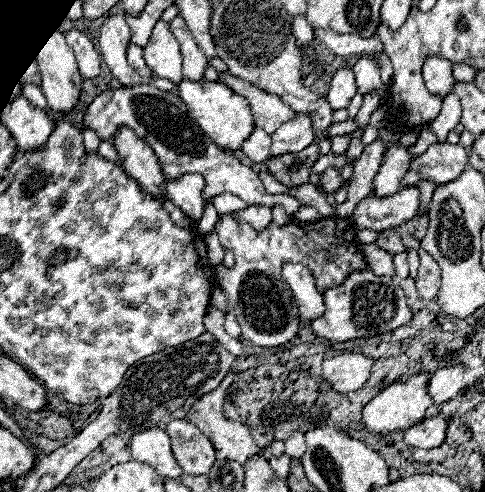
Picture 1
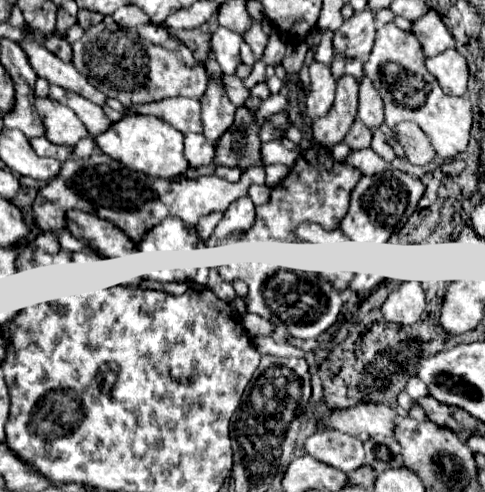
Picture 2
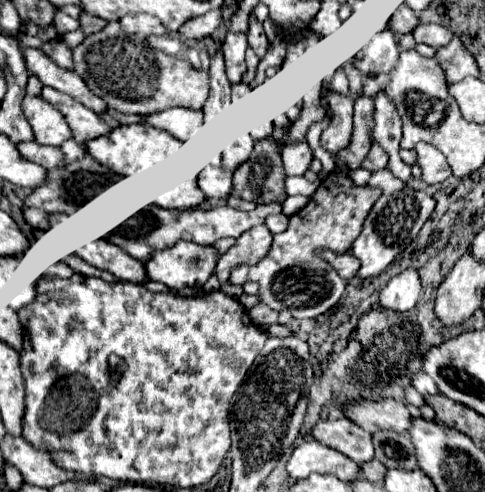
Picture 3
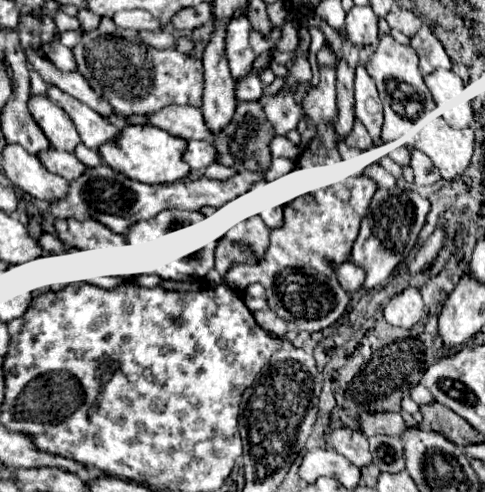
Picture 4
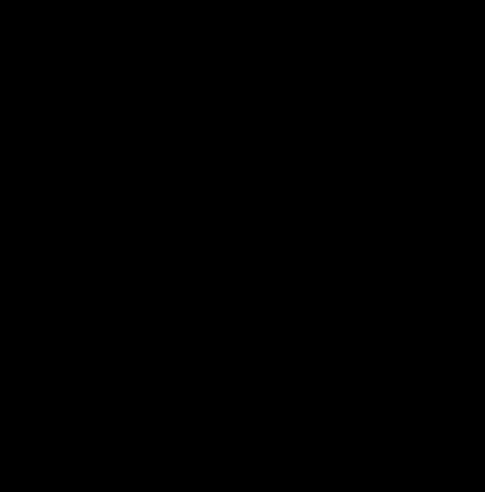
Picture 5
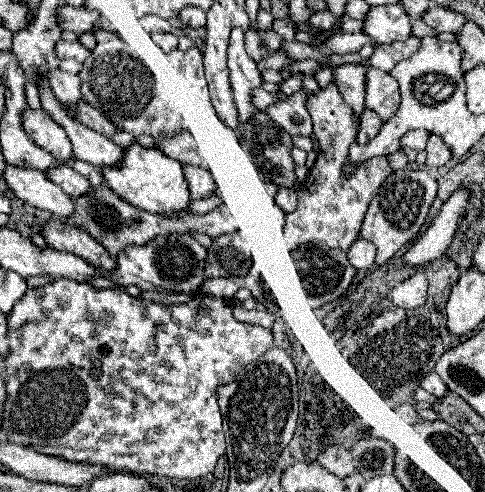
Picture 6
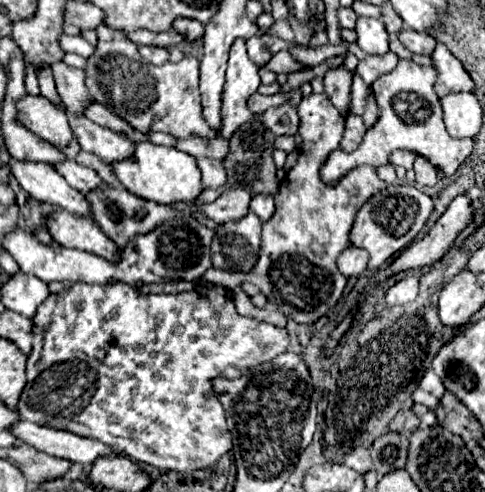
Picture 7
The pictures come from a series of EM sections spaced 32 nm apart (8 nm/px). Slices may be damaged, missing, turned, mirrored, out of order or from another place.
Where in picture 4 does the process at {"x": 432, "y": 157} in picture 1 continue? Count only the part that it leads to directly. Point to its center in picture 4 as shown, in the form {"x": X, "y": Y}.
{"x": 361, "y": 27}

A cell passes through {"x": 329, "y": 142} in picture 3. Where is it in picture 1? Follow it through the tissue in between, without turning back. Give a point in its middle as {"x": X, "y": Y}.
{"x": 394, "y": 158}

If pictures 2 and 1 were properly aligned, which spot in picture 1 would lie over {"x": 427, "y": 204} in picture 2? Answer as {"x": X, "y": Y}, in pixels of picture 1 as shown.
{"x": 405, "y": 337}

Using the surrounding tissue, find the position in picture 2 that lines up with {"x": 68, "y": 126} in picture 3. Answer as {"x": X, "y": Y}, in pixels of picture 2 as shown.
{"x": 81, "y": 122}

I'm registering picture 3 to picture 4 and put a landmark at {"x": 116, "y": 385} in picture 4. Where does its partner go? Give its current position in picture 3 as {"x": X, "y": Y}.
{"x": 125, "y": 387}

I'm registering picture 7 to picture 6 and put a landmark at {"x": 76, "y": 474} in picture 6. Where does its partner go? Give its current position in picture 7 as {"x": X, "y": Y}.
{"x": 82, "y": 451}

